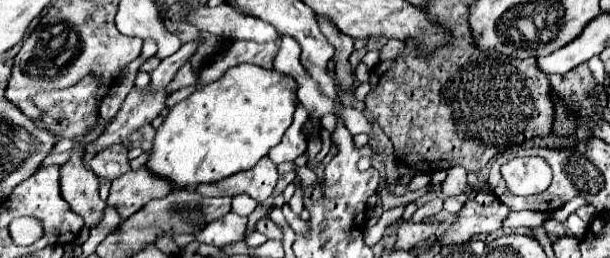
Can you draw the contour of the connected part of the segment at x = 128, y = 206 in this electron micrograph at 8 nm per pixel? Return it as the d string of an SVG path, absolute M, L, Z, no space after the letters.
M141 166L139 170L129 170L111 182L107 204L115 206L125 220L141 210L149 200L163 198L171 190L173 184L167 178L149 172L147 166Z

